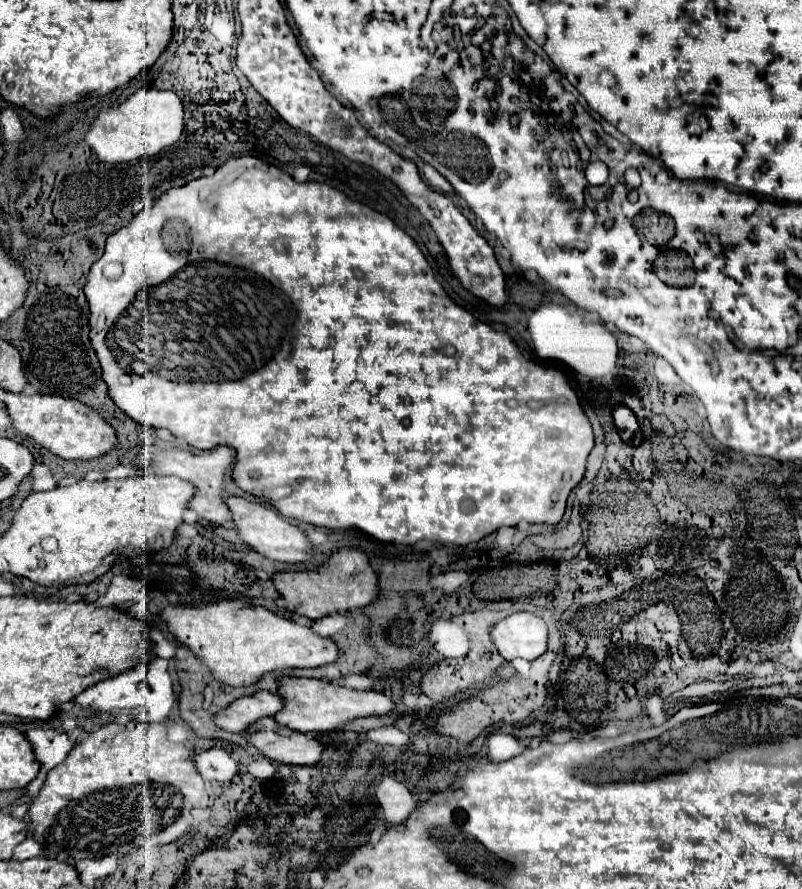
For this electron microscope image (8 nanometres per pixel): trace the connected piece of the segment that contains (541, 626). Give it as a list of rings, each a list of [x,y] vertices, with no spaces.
[[[517,612],[491,628],[491,642],[505,660],[535,660],[547,650],[547,624],[533,612]]]

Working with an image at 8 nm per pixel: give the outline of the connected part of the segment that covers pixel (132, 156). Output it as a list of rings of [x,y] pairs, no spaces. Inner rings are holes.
[[[137,90],[127,102],[101,110],[89,128],[85,142],[97,152],[101,162],[131,162],[141,156],[153,156],[165,146],[177,142],[183,134],[183,104],[171,90]]]

